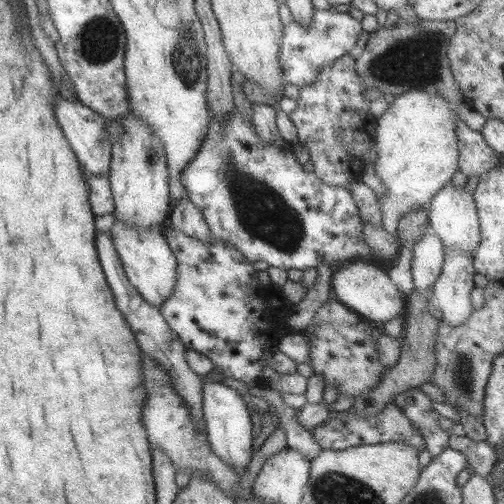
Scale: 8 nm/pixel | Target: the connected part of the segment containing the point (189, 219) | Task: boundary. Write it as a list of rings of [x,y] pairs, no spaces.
[[[188,198],[174,201],[169,218],[171,228],[184,232],[192,238],[211,242],[214,237],[202,211]]]

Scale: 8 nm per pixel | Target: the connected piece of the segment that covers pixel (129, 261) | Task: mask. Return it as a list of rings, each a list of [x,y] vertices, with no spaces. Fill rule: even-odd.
[[[115,220],[110,232],[132,286],[138,290],[146,302],[159,309],[162,308],[162,305],[172,296],[178,278],[178,262],[162,230],[158,228],[142,230],[137,226],[127,226]]]

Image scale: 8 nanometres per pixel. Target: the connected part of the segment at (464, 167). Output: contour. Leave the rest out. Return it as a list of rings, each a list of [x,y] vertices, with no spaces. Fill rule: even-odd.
[[[458,118],[456,132],[459,142],[459,170],[469,179],[492,170],[500,160],[500,154],[485,141],[481,132],[469,128]]]

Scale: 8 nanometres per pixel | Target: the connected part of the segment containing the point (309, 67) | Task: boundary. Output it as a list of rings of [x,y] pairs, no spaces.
[[[314,10],[314,19],[308,27],[296,23],[284,28],[280,48],[280,68],[285,84],[296,84],[300,89],[315,81],[315,76],[323,66],[330,66],[345,55],[357,51],[357,42],[361,34],[366,32],[360,20],[352,18],[349,13],[335,10]]]

